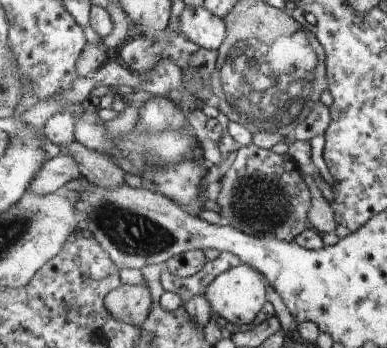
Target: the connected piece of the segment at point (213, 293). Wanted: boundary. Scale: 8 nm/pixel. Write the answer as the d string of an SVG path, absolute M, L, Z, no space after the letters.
M241 263L239 266L220 274L204 294L214 316L223 318L226 323L238 326L240 330L252 328L254 318L258 312L264 308L268 302L268 290L266 290L266 280L262 278L262 273L252 266Z

